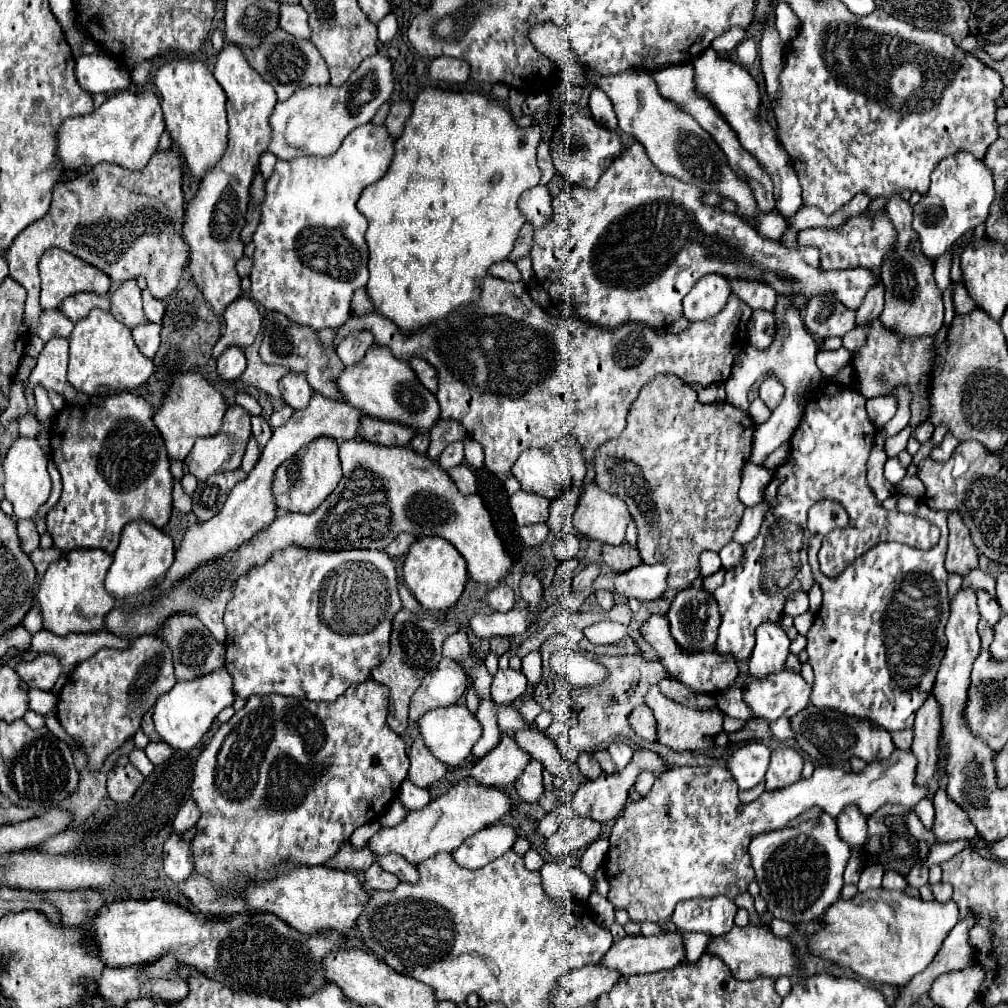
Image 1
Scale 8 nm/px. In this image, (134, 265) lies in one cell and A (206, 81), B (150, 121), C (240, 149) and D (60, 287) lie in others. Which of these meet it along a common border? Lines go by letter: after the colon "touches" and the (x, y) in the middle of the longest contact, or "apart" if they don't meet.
A: touches (183, 160)
B: touches (122, 165)
C: touches (184, 240)
D: touches (73, 255)

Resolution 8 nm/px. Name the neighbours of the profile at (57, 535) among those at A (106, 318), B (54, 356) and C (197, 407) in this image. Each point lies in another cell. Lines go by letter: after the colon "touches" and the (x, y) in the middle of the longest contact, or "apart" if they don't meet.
A: touches (118, 392)
B: touches (76, 404)
C: touches (161, 435)

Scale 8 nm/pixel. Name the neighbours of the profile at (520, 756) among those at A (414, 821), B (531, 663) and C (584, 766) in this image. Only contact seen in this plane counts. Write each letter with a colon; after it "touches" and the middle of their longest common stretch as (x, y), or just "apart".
A: touches (484, 783)
B: apart
C: apart

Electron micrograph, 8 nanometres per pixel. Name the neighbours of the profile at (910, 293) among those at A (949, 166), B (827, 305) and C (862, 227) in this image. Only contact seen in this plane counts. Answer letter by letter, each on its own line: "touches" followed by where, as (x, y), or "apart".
A: touches (919, 238)
B: apart
C: touches (895, 237)

